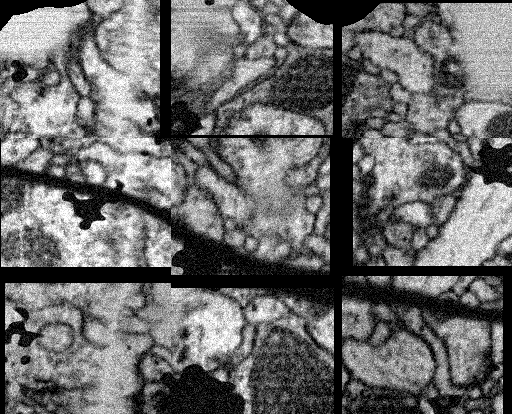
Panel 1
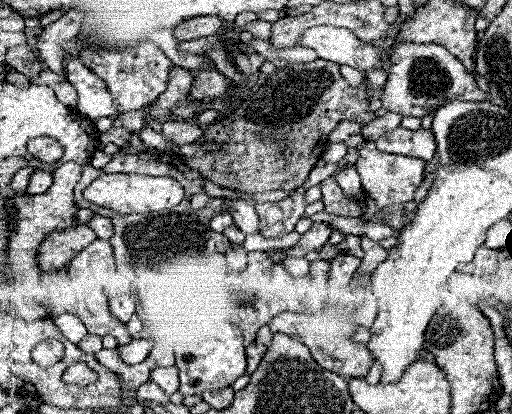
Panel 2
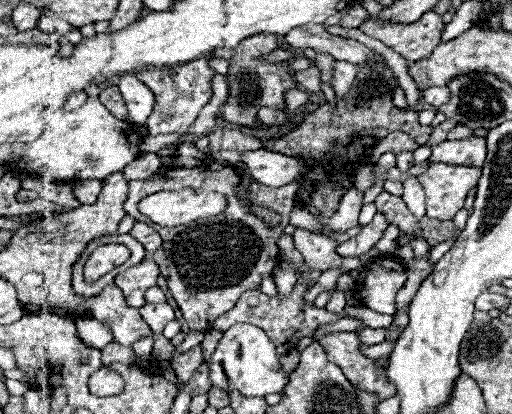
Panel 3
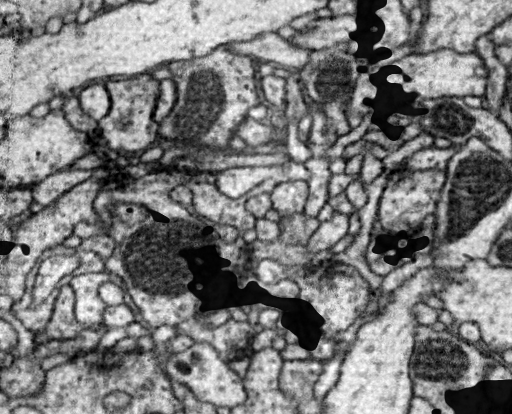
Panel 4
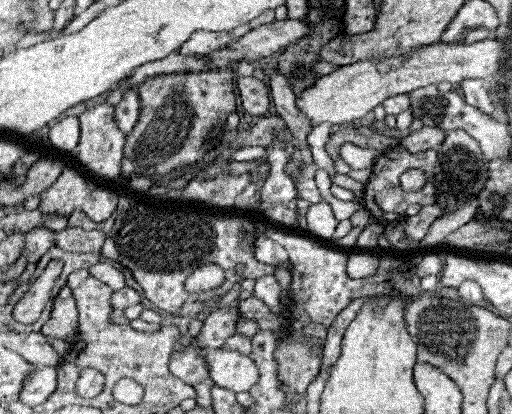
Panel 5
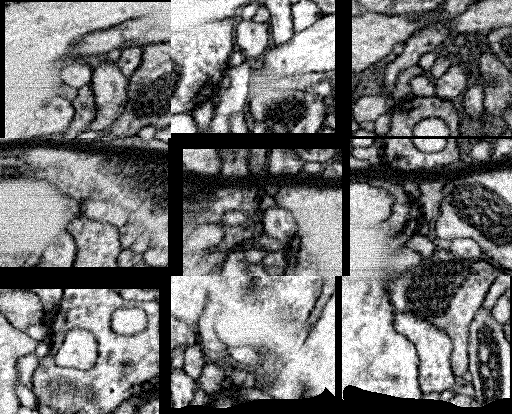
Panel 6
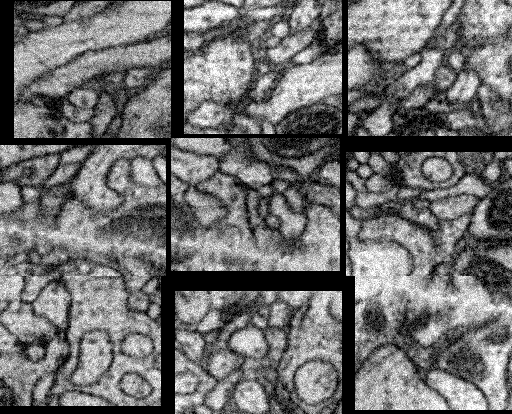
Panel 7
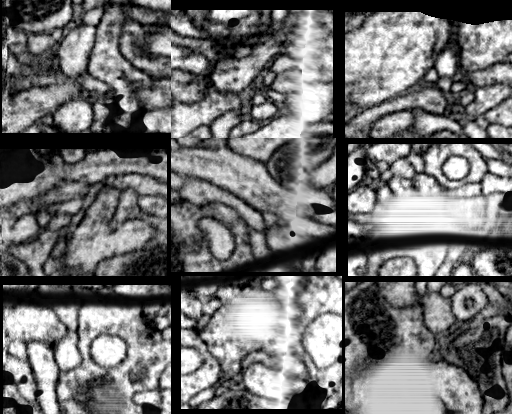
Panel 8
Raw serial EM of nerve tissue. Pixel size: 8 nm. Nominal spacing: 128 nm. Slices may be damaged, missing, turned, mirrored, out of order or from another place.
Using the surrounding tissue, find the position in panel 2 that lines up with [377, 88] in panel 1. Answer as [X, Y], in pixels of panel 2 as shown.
[352, 89]

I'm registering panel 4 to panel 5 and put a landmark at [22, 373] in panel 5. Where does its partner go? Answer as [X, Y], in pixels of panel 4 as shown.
[14, 377]

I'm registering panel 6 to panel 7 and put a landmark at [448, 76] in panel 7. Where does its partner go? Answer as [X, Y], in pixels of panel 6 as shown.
[449, 57]

